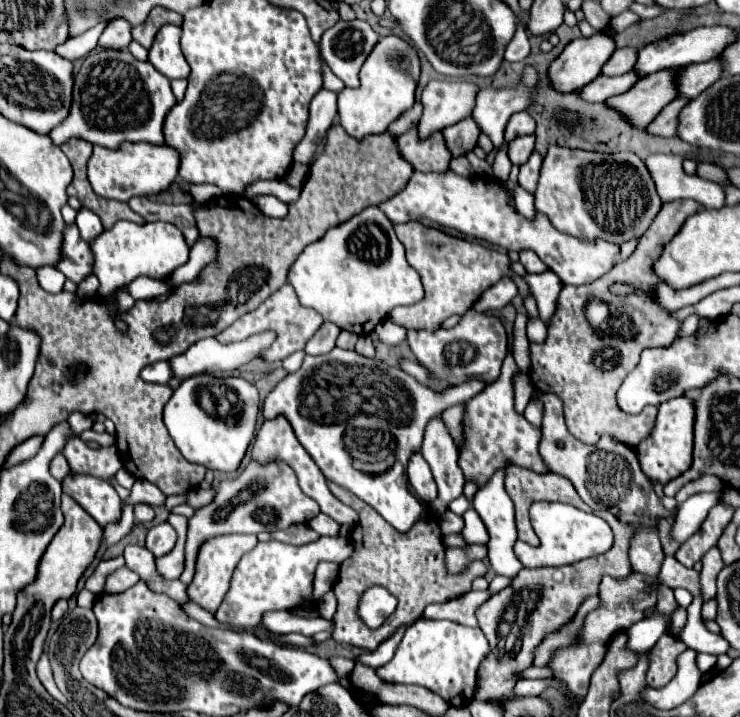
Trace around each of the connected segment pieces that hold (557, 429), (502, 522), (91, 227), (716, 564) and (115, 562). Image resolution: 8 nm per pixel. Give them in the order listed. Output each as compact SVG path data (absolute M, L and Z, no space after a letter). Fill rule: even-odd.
M536 392L534 396L538 396L544 402L540 456L548 464L550 472L570 478L570 482L578 490L580 498L590 508L610 510L612 514L616 514L616 518L620 518L620 522L638 524L640 528L634 530L630 550L628 550L630 564L636 572L656 578L660 572L660 562L664 560L664 552L662 552L660 538L658 538L658 522L660 522L660 518L666 518L670 512L666 512L660 506L660 500L654 494L650 480L640 470L636 452L632 448L628 448L626 444L616 442L610 436L602 436L600 442L594 446L576 440L564 424L560 398L556 398L554 394L540 394L540 392ZM650 494L652 494L652 504L650 504Z
M498 470L492 476L492 482L488 486L478 488L478 492L476 492L474 500L472 500L472 506L478 512L478 516L482 518L484 526L486 526L486 530L490 534L490 540L488 540L490 568L496 574L502 574L502 576L508 576L508 578L516 576L520 572L522 564L518 562L518 558L512 552L512 546L516 542L516 524L514 524L514 504L512 504L510 496L504 490L504 470Z
M80 210L78 212L78 216L76 216L76 226L78 226L78 230L80 230L80 236L86 240L86 242L90 242L90 240L94 240L104 228L102 228L102 224L100 224L100 218L92 212L92 210Z
M718 546L710 548L704 554L702 564L704 564L702 566L702 572L700 572L700 576L702 576L702 596L704 596L704 600L708 600L708 598L714 598L716 596L716 578L720 574L720 570L724 568L722 554L720 554Z
M118 556L118 558L110 558L110 560L102 560L102 562L94 568L94 572L90 574L90 578L86 580L84 588L90 590L90 592L94 592L94 594L100 594L106 576L108 576L112 570L120 568L120 566L124 566L124 558L122 558L122 556Z

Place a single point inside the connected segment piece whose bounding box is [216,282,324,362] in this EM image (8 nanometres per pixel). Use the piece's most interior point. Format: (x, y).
(281, 313)

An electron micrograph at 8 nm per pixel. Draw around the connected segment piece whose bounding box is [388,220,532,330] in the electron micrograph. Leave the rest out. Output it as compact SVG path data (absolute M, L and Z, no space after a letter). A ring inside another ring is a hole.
M418 220L396 224L394 230L398 240L406 248L408 262L418 270L422 286L426 290L422 302L414 306L400 306L390 312L388 318L404 326L406 330L438 330L440 324L452 314L464 314L466 310L470 310L472 304L480 298L480 294L496 282L500 282L502 278L510 278L516 284L518 294L522 298L528 298L532 294L528 282L510 268L512 260L502 250L490 250L488 246L472 238L452 236Z

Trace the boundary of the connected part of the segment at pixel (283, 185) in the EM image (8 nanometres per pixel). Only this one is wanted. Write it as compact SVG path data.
M258 180L254 182L254 186L248 188L248 198L254 198L258 194L272 194L284 202L292 202L296 196L300 196L300 188L280 180Z

